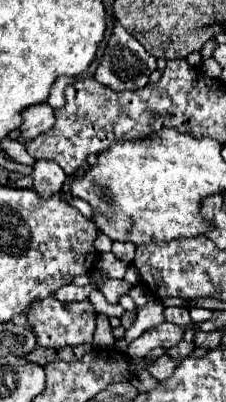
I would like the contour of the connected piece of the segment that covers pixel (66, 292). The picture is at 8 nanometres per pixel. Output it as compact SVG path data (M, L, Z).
M69 284L61 290L57 290L53 296L59 298L61 302L71 302L71 300L85 300L89 296L89 292L95 290L95 286L75 286L75 284Z

